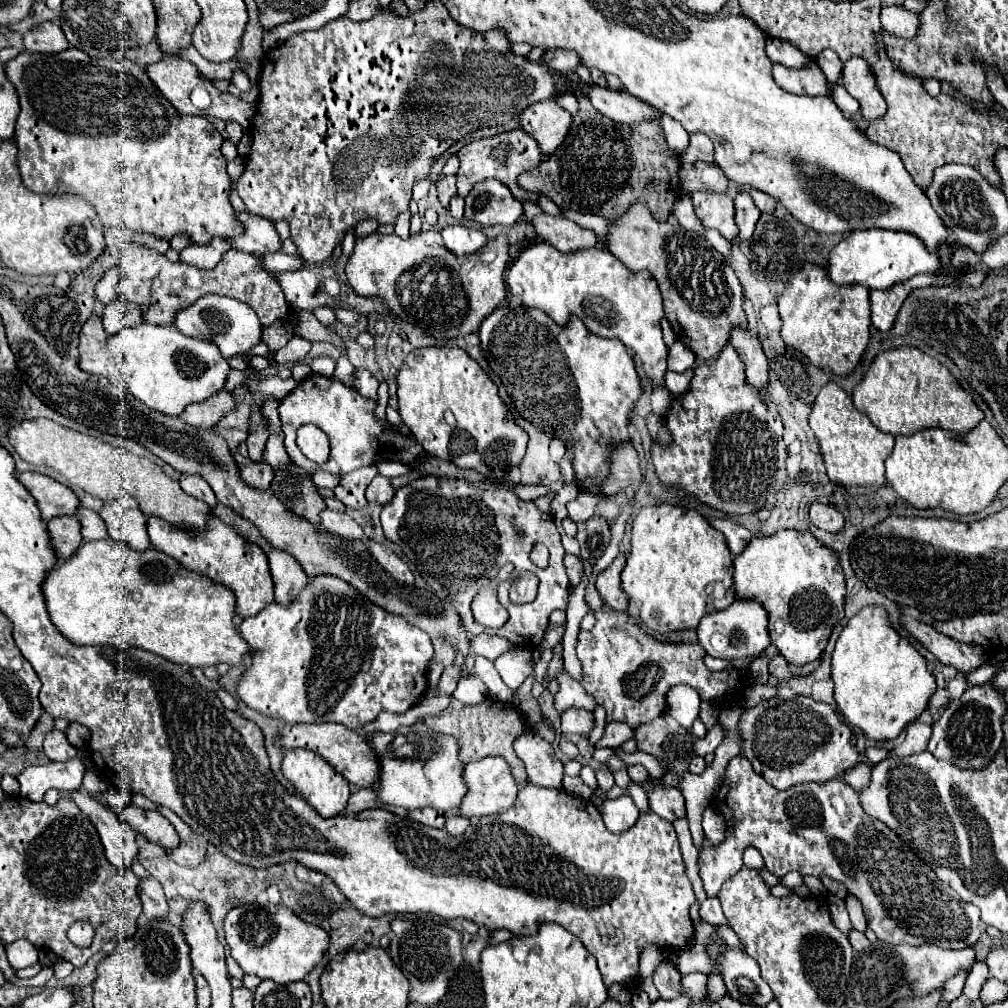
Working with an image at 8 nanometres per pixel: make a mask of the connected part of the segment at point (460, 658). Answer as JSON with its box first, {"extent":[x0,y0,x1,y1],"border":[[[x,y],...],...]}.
{"extent":[426,653,464,697],"border":[[[456,653],[454,665],[450,665],[450,667],[446,667],[446,669],[442,671],[442,677],[440,677],[438,685],[436,685],[436,687],[430,687],[428,693],[426,693],[426,697],[452,695],[452,691],[456,689],[458,679],[460,679],[460,665],[462,665],[462,663],[464,663],[464,655],[462,655],[462,653]]]}

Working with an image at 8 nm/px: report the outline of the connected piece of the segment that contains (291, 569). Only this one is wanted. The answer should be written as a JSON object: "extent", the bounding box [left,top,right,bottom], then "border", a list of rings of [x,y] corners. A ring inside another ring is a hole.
{"extent":[268,549,308,607],"border":[[[274,549],[268,559],[276,589],[276,603],[284,607],[292,605],[292,601],[298,599],[298,593],[308,585],[306,573],[300,569],[298,561],[292,561],[288,553],[278,553],[278,549]]]}

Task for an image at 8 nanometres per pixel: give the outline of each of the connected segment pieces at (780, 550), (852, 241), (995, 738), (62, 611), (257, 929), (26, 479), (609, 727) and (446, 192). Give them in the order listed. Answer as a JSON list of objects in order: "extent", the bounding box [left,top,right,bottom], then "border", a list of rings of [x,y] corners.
[{"extent":[734,529,846,665],"border":[[[784,529],[770,537],[752,537],[746,549],[734,559],[734,595],[736,599],[758,601],[768,613],[770,643],[790,665],[806,665],[820,659],[834,625],[844,617],[846,583],[832,549],[820,545],[820,541],[816,541],[808,531]]]},{"extent":[828,229,940,291],"border":[[[866,229],[866,231],[852,231],[844,237],[828,257],[828,279],[834,285],[848,287],[848,285],[864,285],[866,289],[880,289],[886,291],[900,281],[908,281],[918,273],[934,273],[940,267],[936,253],[928,253],[924,243],[910,233],[896,233],[886,229]]]},{"extent":[928,685,1004,769],"border":[[[978,685],[964,691],[960,699],[950,701],[940,719],[932,725],[932,739],[928,743],[928,751],[936,759],[950,761],[960,769],[982,769],[990,765],[996,753],[1002,747],[1002,721],[1004,715],[1004,699],[1002,693],[992,689],[992,685]]]},{"extent":[42,539,248,669],"border":[[[112,539],[82,543],[70,559],[58,563],[46,575],[42,587],[52,623],[74,645],[112,645],[115,649],[138,647],[172,663],[202,669],[216,663],[238,665],[244,651],[248,651],[248,645],[234,627],[234,593],[210,577],[180,567],[180,563],[156,549],[136,553]]]},{"extent":[224,903,328,985],"border":[[[282,903],[234,907],[224,919],[224,935],[234,961],[244,973],[276,981],[278,985],[304,979],[322,961],[328,949],[328,933],[316,925],[304,923]]]},{"extent":[16,473,80,521],"border":[[[16,473],[16,479],[36,499],[36,505],[44,521],[50,521],[58,515],[74,515],[80,505],[72,489],[54,481],[52,477],[46,477],[40,473]]]},{"extent":[596,721,634,747],"border":[[[612,721],[612,723],[606,723],[604,735],[596,743],[596,747],[620,747],[624,741],[628,741],[632,737],[634,737],[634,731],[628,729],[628,725]]]},{"extent":[436,175,456,207],"border":[[[454,175],[446,177],[446,179],[438,181],[436,187],[438,187],[438,201],[442,203],[442,207],[448,207],[450,199],[456,195],[456,177]]]}]

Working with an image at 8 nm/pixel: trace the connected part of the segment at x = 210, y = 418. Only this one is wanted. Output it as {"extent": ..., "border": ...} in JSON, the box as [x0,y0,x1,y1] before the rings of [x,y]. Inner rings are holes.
{"extent":[180,391,234,427],"border":[[[220,391],[204,403],[190,405],[188,411],[180,415],[182,421],[194,427],[214,427],[222,417],[234,411],[234,397],[230,391]]]}

